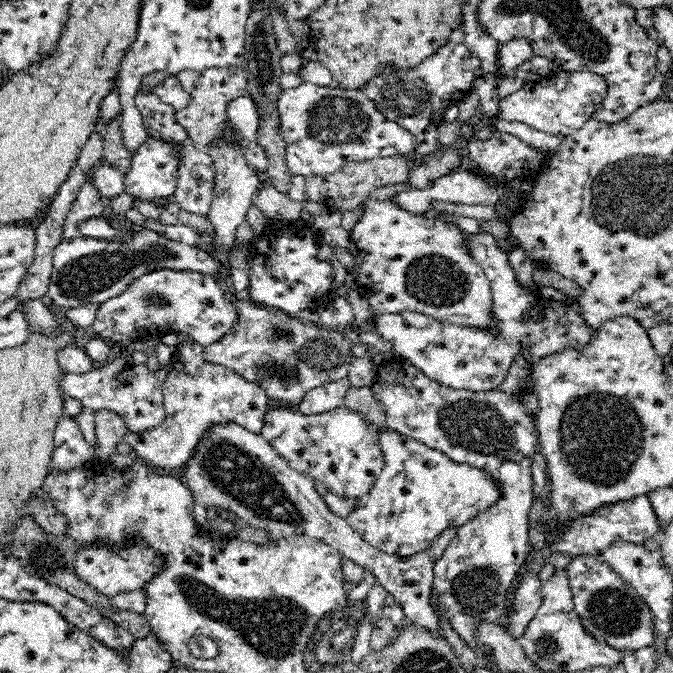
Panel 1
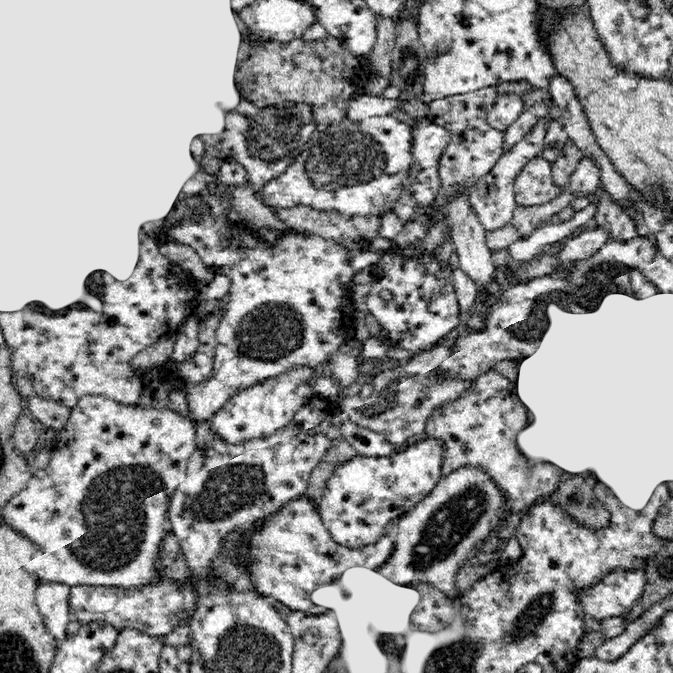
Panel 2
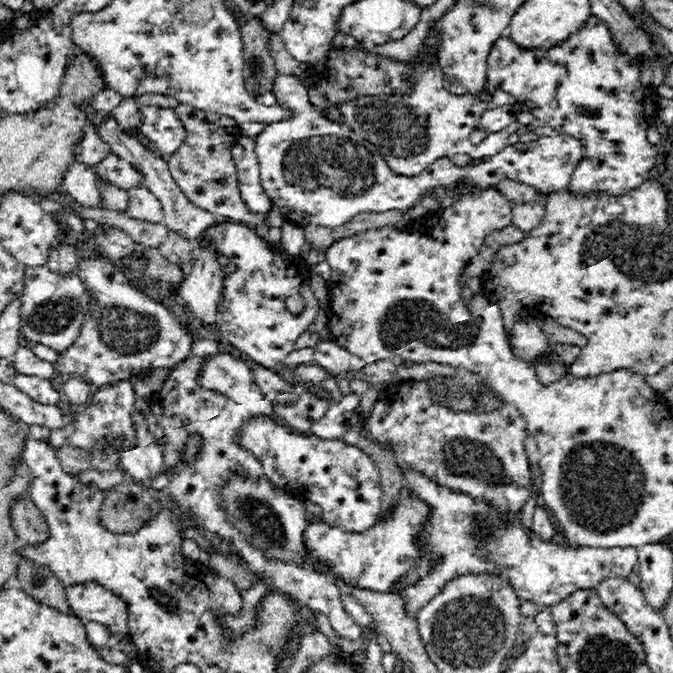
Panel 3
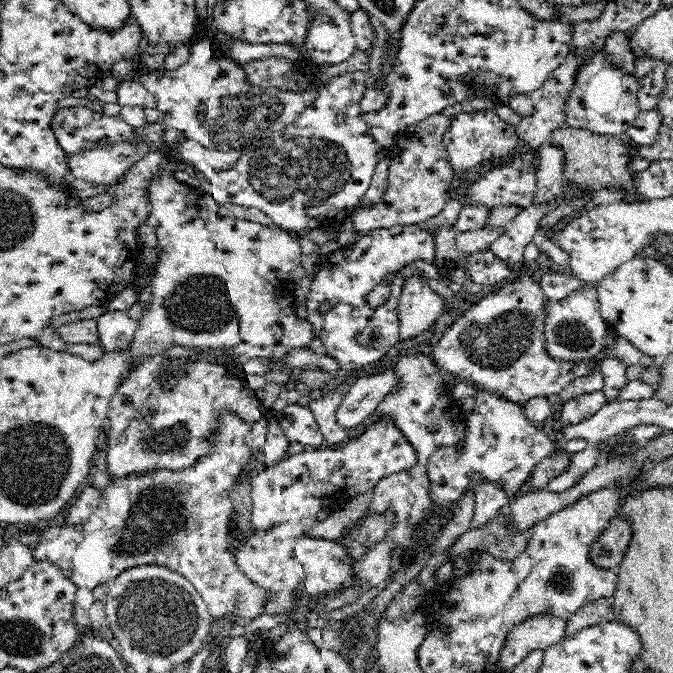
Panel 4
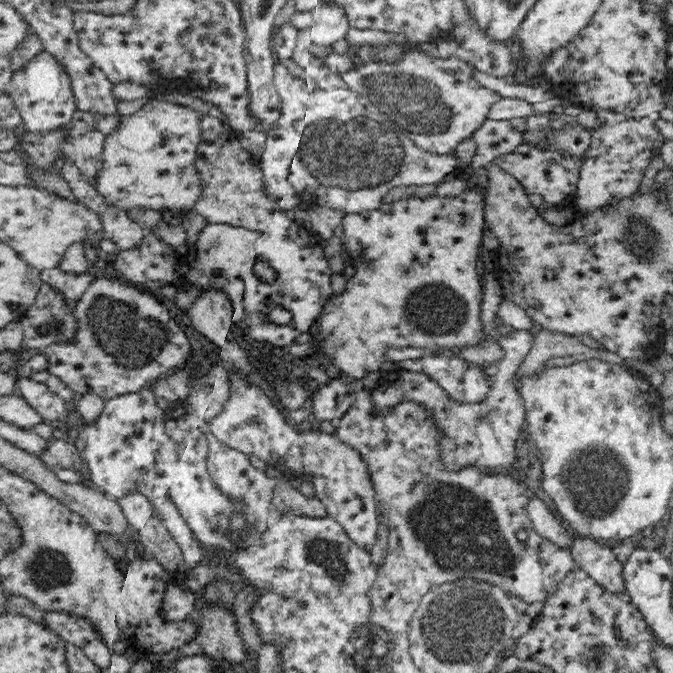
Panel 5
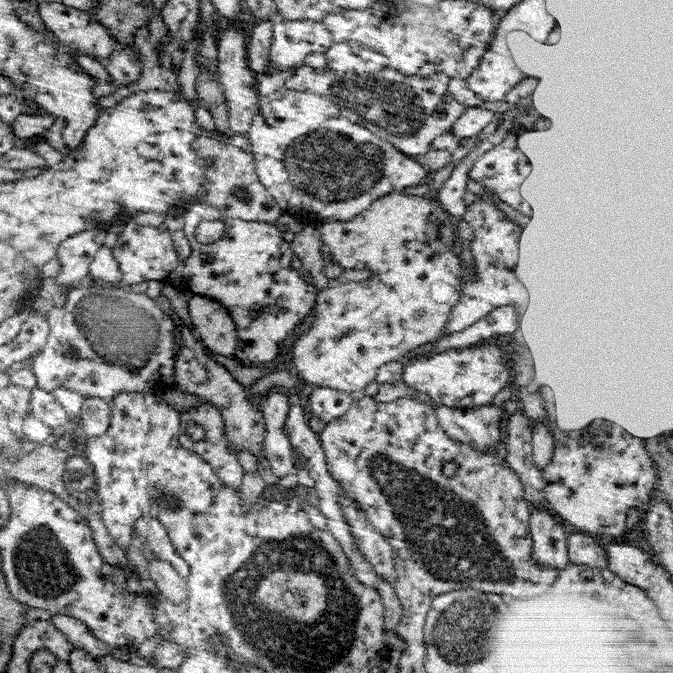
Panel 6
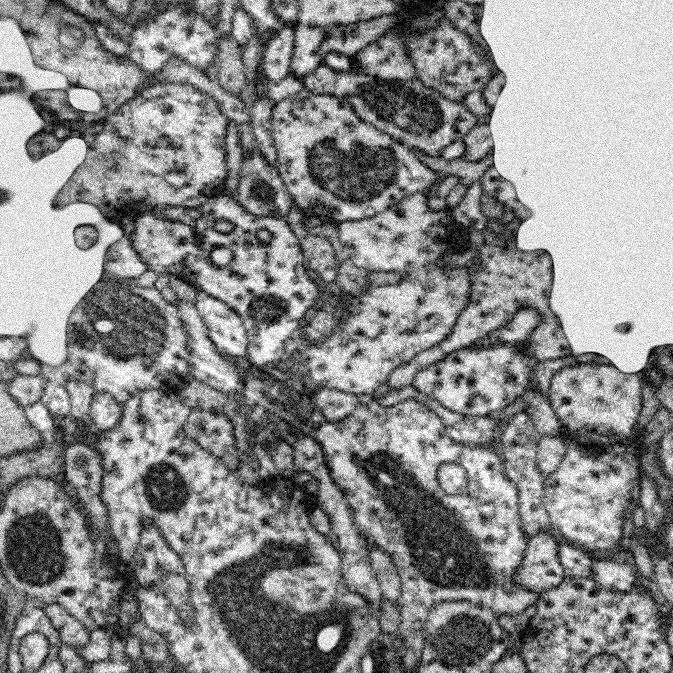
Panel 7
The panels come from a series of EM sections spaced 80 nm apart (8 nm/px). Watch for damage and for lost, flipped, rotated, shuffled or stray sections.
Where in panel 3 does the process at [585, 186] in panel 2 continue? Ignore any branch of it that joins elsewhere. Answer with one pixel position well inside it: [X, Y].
[80, 180]

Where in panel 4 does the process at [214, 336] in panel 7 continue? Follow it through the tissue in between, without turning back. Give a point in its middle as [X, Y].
[418, 307]

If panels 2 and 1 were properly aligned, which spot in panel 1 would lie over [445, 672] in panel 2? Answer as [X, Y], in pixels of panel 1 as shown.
[284, 632]

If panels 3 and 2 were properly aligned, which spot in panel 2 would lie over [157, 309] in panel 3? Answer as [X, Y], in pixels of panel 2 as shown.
[525, 289]

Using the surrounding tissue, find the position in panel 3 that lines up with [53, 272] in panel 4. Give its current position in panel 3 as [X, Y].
[594, 294]

